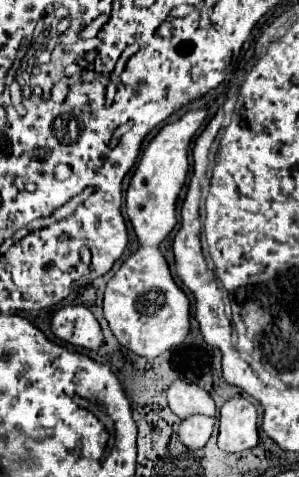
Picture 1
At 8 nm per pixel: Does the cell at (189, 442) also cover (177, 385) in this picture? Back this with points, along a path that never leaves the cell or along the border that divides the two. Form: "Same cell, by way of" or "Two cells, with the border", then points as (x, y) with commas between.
Two cells, with the border (182, 419), (193, 415), (206, 415), (214, 417)

